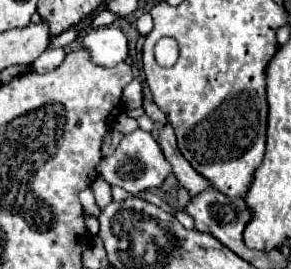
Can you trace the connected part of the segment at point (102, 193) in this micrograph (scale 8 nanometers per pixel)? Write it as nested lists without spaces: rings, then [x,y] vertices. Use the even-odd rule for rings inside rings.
[[[97,178],[97,180],[93,182],[91,190],[93,190],[93,194],[95,194],[95,200],[97,200],[99,208],[105,208],[105,206],[113,200],[113,198],[111,198],[111,184],[105,182],[103,178]]]

